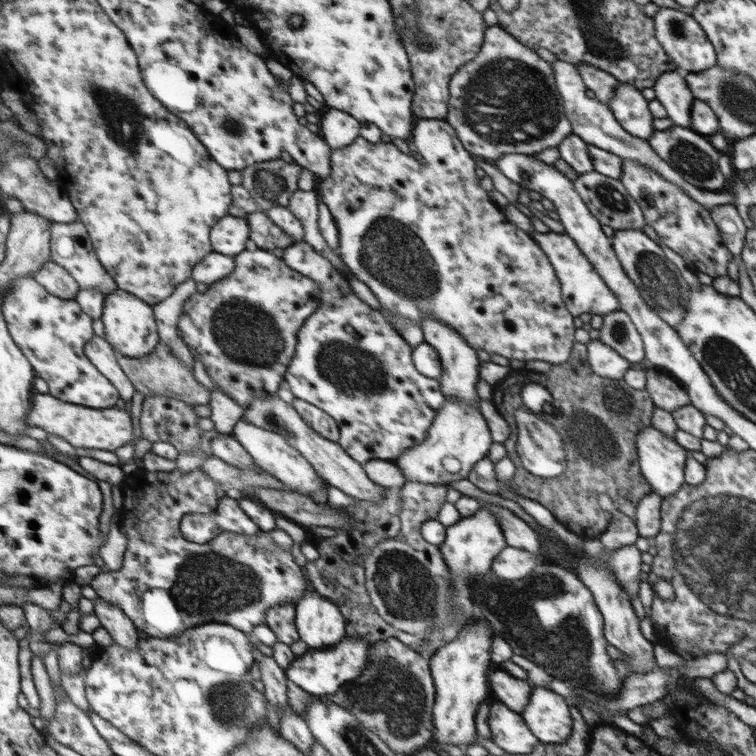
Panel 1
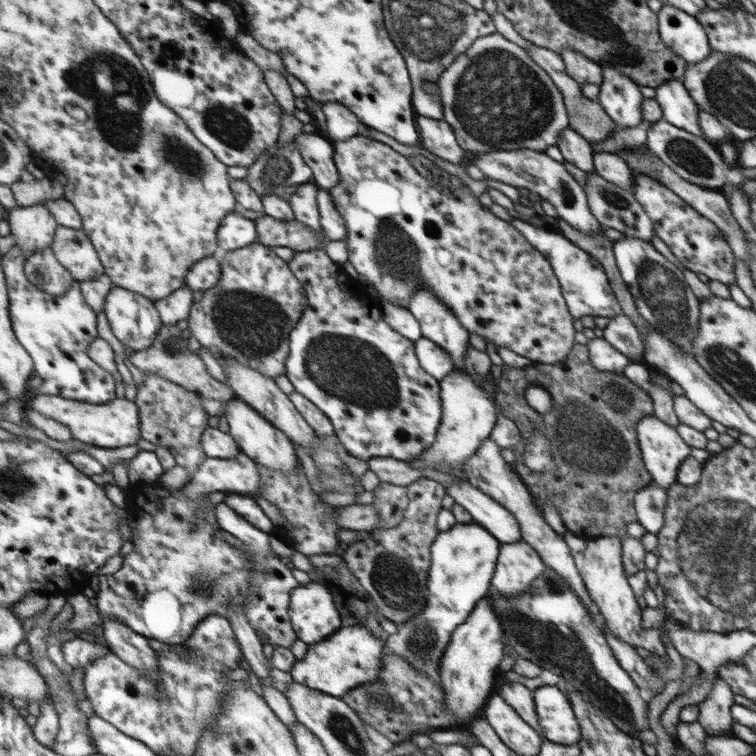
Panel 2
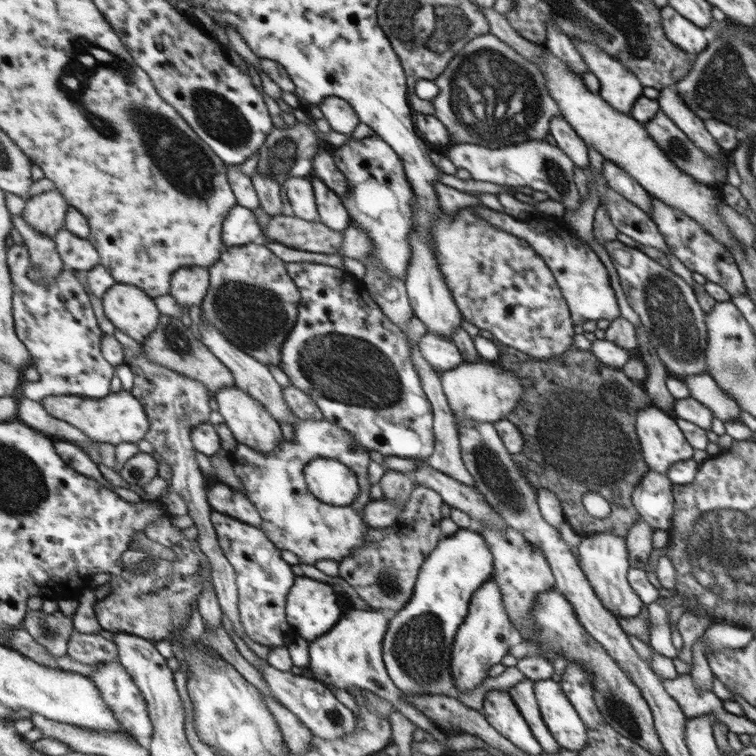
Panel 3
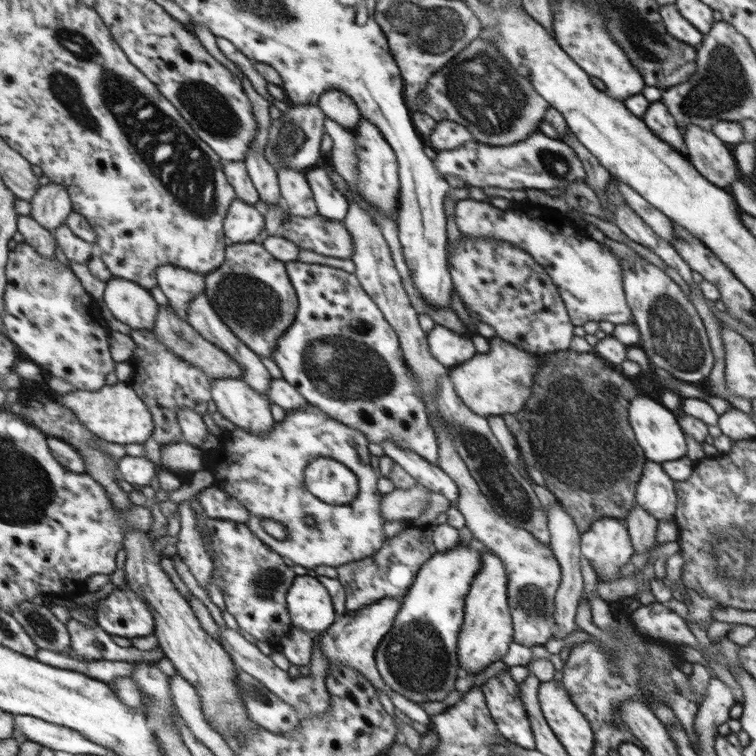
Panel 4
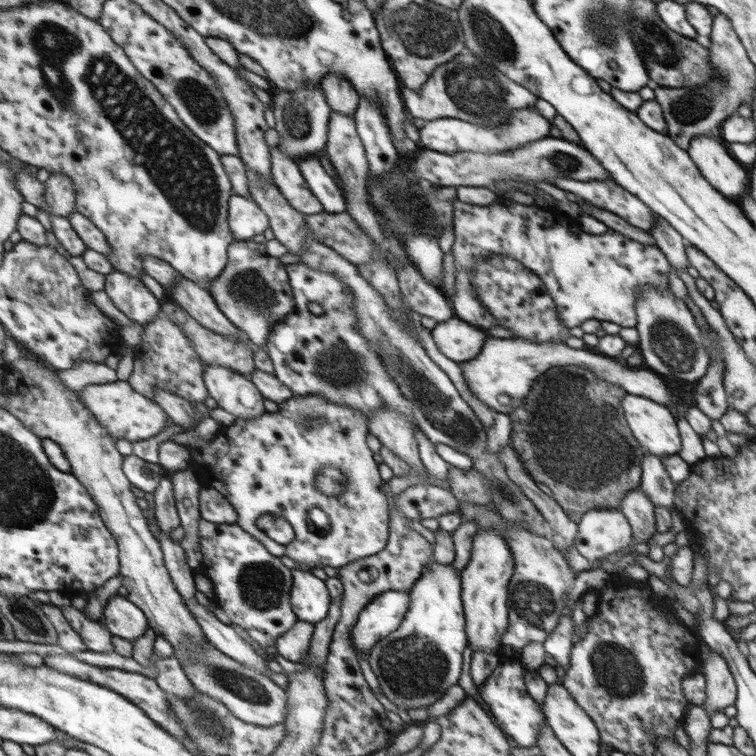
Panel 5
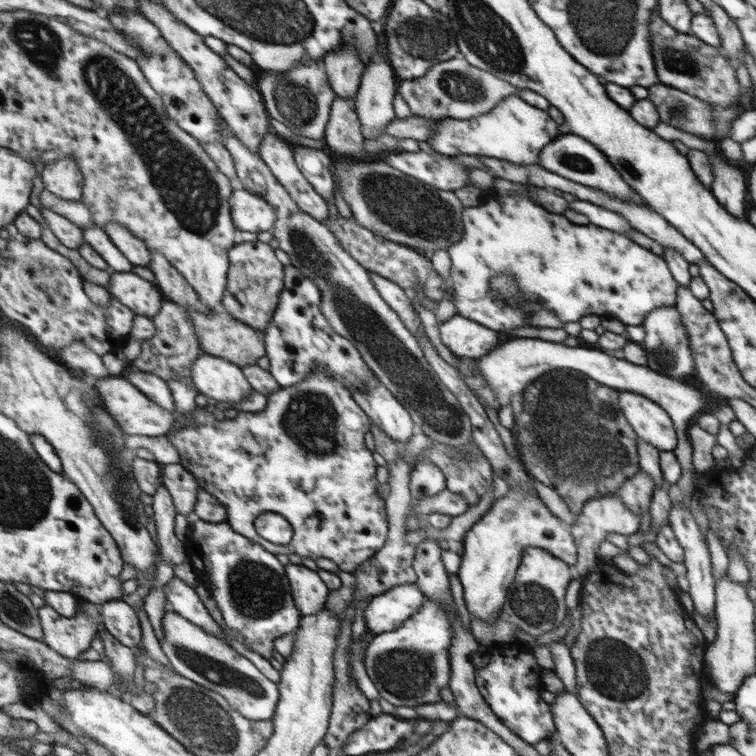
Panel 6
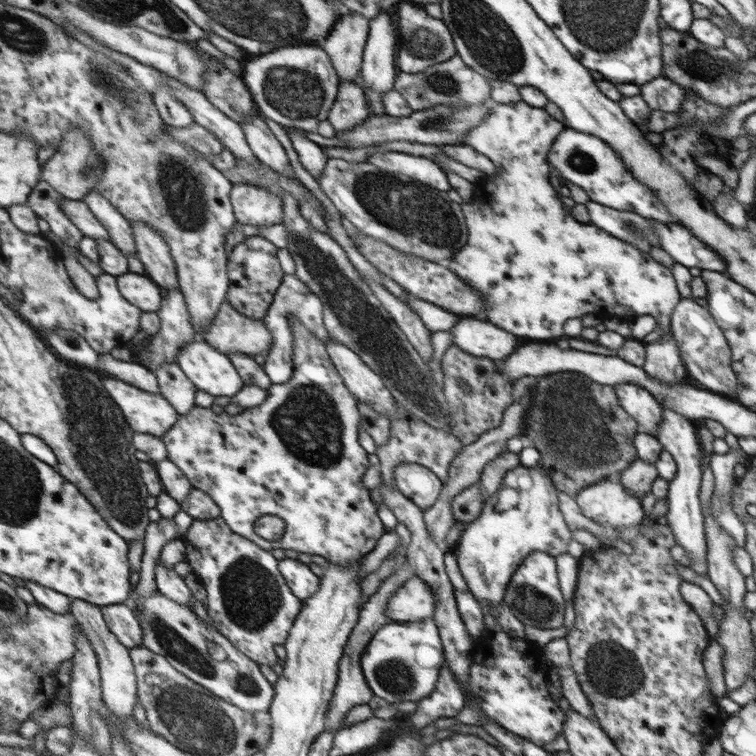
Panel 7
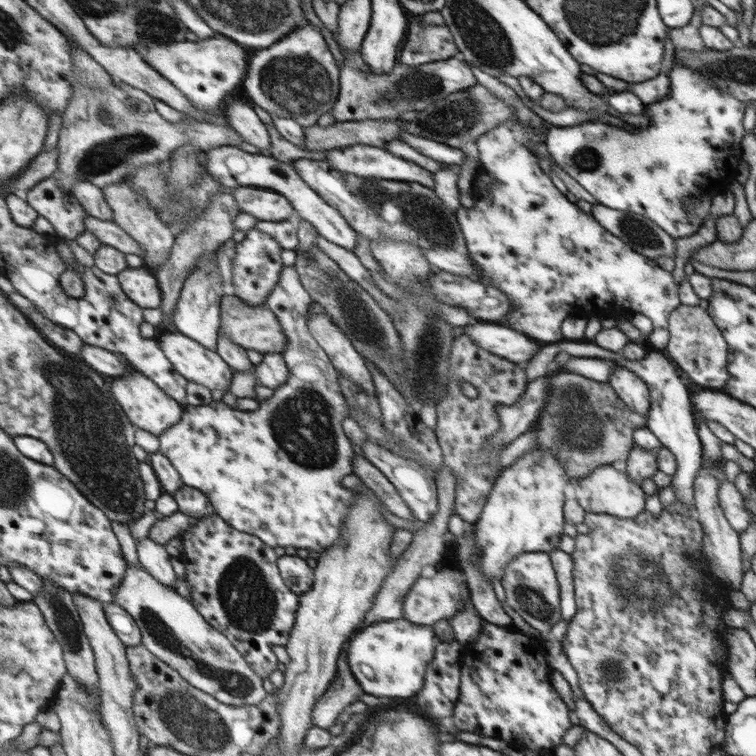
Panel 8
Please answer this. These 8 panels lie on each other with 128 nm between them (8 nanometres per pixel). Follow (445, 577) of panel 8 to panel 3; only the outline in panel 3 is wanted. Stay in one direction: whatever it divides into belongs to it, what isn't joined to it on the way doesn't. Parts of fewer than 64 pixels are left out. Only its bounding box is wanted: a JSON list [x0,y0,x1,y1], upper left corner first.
[306,606,445,746]

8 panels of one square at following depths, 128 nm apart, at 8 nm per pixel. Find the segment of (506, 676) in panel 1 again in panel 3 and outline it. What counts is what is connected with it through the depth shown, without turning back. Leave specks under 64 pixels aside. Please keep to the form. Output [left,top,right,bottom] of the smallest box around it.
[506,678,560,754]

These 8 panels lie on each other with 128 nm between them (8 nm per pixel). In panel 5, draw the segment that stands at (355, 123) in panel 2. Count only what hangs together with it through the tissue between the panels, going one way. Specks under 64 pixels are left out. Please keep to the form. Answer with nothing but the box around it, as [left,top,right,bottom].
[320,72,360,116]

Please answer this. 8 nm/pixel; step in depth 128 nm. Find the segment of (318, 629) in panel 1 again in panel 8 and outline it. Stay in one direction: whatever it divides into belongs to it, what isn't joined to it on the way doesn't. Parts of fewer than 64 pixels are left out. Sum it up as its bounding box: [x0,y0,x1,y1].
[279,555,313,598]

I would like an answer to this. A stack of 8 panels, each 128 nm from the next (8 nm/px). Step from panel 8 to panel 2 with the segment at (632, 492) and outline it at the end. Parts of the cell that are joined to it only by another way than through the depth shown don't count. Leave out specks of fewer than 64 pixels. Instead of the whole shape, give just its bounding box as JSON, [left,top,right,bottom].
[574,536,665,655]

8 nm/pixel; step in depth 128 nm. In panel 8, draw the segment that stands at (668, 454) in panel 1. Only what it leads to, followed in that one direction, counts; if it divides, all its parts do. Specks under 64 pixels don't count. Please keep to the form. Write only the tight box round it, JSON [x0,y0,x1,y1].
[607,368,651,416]

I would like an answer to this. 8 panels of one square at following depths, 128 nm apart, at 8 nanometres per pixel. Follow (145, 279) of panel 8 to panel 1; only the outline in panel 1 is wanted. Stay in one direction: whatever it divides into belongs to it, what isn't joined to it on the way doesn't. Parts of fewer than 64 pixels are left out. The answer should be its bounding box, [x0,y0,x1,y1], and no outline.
[101,289,161,356]

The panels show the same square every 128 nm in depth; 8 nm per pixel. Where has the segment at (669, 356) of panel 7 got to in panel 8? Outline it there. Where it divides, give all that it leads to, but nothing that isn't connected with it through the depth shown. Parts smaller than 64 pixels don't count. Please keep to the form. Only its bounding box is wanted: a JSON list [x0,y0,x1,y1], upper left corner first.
[525,342,703,508]

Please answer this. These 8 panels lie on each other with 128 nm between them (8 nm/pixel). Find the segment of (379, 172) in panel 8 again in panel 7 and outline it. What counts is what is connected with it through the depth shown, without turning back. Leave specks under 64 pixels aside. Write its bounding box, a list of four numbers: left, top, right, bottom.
[365,151,449,190]

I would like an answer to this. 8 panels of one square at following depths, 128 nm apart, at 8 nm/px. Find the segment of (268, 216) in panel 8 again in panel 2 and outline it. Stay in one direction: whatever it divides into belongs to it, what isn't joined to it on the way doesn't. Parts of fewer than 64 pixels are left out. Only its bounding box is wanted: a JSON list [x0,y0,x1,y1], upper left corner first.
[218,212,257,251]

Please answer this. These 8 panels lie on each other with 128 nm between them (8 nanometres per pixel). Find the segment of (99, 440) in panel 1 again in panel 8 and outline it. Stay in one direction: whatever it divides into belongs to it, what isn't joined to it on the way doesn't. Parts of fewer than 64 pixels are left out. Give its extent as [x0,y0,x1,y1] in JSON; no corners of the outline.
[113,371,184,436]

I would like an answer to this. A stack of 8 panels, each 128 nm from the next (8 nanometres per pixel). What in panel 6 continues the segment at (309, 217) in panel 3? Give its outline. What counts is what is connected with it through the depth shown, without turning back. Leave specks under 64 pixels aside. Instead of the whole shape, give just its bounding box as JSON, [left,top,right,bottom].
[258,129,328,221]

